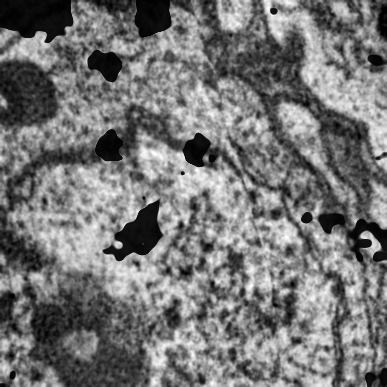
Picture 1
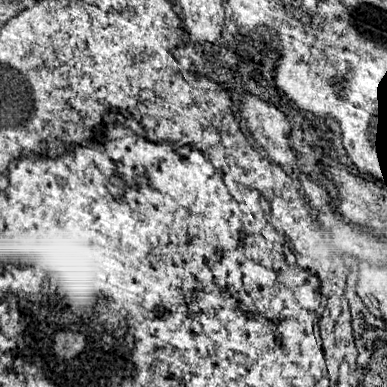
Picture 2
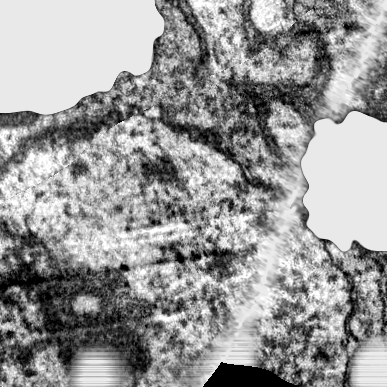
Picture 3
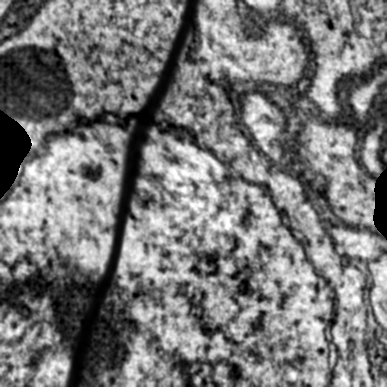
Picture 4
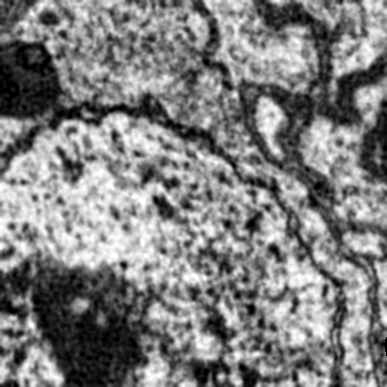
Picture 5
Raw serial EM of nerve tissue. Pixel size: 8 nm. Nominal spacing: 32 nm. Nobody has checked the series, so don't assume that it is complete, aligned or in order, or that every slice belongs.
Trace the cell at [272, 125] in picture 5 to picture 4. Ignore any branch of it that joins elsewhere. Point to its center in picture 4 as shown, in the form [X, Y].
[265, 121]

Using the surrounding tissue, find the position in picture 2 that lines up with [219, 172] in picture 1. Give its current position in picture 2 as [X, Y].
[199, 168]

